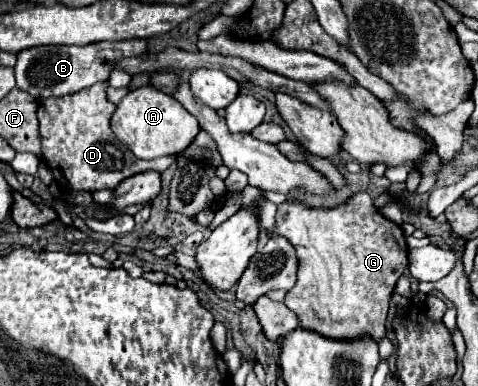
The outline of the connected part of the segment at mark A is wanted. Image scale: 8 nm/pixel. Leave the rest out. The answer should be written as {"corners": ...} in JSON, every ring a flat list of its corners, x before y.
{"corners":[[146,85,128,93,116,107,112,115,114,135,138,157,138,159,158,159,164,155,176,155,184,151,200,131,198,121,190,115,172,95]]}

